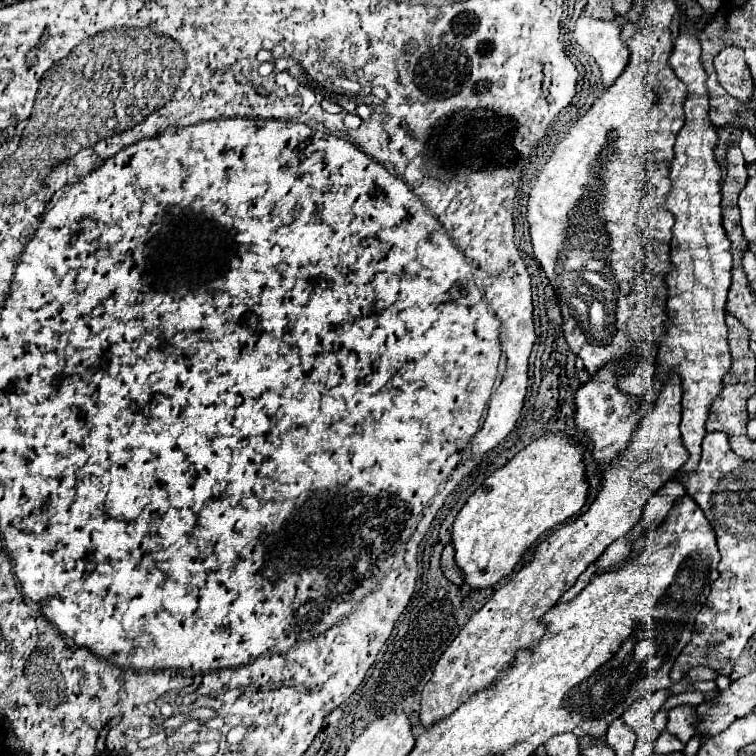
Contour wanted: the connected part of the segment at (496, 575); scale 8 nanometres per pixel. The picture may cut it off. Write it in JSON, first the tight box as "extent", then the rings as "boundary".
{"extent":[453,433,589,589],"boundary":[[[549,433],[531,441],[525,449],[521,449],[505,467],[497,469],[485,483],[467,499],[465,507],[459,511],[453,525],[453,547],[455,547],[455,563],[463,571],[463,579],[467,585],[475,589],[493,587],[499,579],[509,575],[513,567],[523,559],[525,551],[549,529],[563,523],[571,515],[577,515],[579,509],[587,501],[589,485],[585,481],[585,463],[583,463],[585,447],[575,443],[573,437],[565,433]]]}

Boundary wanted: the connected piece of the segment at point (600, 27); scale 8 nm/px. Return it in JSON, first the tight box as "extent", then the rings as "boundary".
{"extent":[575,17,629,87],"boundary":[[[579,17],[575,25],[575,41],[597,61],[605,87],[611,87],[627,67],[629,49],[621,41],[621,29],[615,19]]]}

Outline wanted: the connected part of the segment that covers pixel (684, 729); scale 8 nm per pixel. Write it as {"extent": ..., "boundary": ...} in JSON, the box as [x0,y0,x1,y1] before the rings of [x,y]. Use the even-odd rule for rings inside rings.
{"extent":[667,705,699,743],"boundary":[[[679,705],[667,713],[667,731],[673,733],[683,743],[687,743],[693,737],[697,723],[699,719],[695,705]]]}

